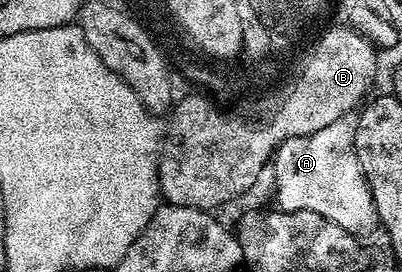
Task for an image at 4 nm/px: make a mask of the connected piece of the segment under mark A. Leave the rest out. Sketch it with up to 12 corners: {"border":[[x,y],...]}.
{"border":[[352,111],[289,138],[271,162],[280,211],[358,238],[378,210]]}

